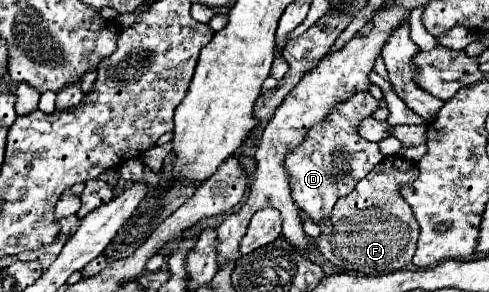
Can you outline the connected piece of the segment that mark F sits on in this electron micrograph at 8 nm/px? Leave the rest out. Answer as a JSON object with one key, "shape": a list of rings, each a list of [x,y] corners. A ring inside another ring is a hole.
{"shape":[[[400,154],[388,156],[372,170],[372,174],[368,174],[368,178],[362,178],[348,196],[340,198],[332,216],[318,224],[320,236],[314,244],[324,258],[342,270],[368,276],[410,268],[420,228],[410,206],[400,198],[398,186],[402,182],[412,182],[416,174],[416,162]]]}

